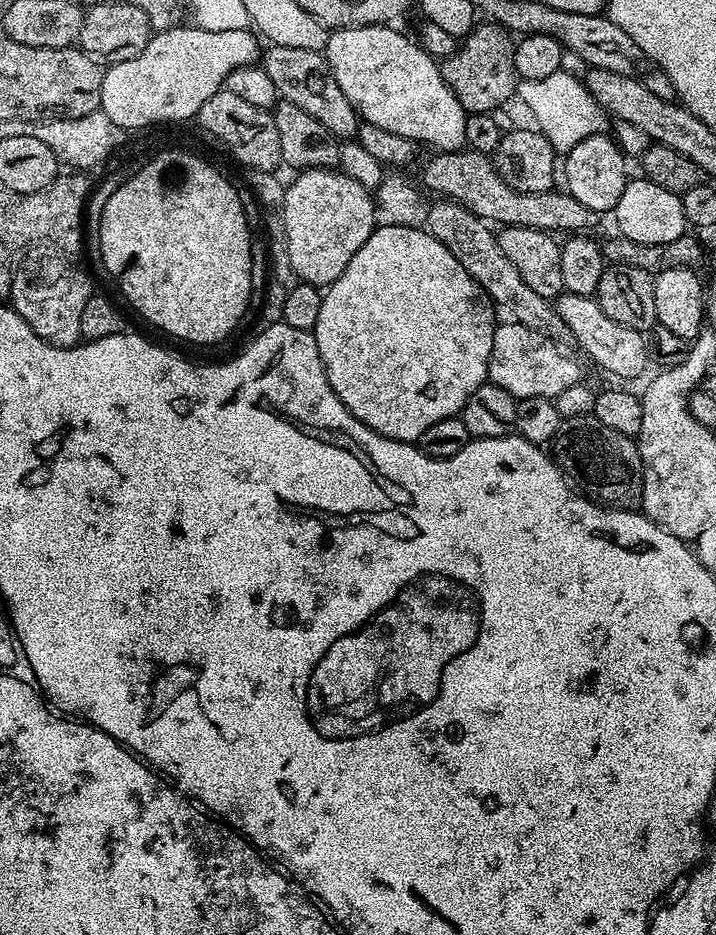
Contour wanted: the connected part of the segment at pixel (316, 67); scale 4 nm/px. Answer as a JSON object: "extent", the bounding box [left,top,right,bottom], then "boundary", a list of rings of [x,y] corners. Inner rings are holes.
{"extent":[262,44,362,138],"boundary":[[[277,44],[265,47],[265,49],[265,52],[264,49],[262,52],[262,66],[266,74],[270,74],[270,82],[274,82],[276,94],[280,100],[306,110],[306,114],[322,122],[322,126],[326,126],[326,130],[330,130],[332,136],[352,138],[357,135],[362,121],[356,115],[350,98],[342,94],[342,86],[338,86],[324,52],[300,50],[294,46],[278,46]]]}

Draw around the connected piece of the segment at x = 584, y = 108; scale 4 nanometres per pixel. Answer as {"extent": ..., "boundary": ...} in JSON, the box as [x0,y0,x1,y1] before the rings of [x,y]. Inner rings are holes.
{"extent":[521,69,610,154],"boundary":[[[564,69],[555,71],[549,78],[527,81],[521,87],[521,98],[534,116],[537,129],[560,154],[567,154],[576,144],[592,135],[605,133],[610,124],[607,112],[589,94],[587,85],[577,75]]]}

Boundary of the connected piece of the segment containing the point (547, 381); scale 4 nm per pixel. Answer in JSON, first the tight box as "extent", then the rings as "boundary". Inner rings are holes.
{"extent":[488,323,581,401],"boundary":[[[497,323],[494,330],[494,346],[488,363],[488,380],[491,383],[502,386],[502,390],[510,393],[516,401],[539,396],[554,398],[562,394],[562,390],[581,383],[580,364],[572,354],[554,346],[554,342],[538,334],[538,330],[530,330],[530,326],[507,323]]]}

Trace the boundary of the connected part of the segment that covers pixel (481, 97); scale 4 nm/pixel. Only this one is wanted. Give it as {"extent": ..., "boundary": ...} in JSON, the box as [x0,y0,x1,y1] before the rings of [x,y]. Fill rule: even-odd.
{"extent":[439,22,518,113],"boundary":[[[491,22],[477,23],[470,35],[459,41],[456,51],[447,53],[439,61],[440,73],[454,90],[454,98],[462,102],[464,111],[495,113],[512,95],[518,92],[518,77],[514,66],[514,50],[516,49],[513,37],[508,29]]]}

